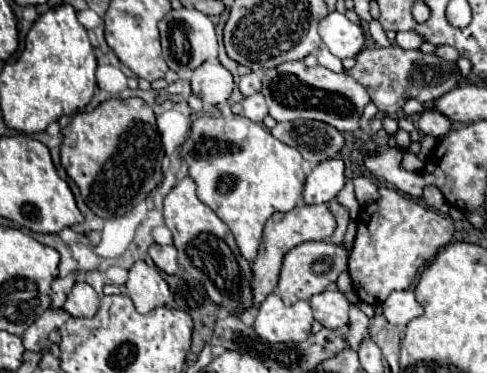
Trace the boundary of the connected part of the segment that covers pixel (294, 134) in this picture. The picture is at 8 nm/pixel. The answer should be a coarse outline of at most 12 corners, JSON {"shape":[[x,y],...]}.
{"shape":[[321,121],[277,123],[271,135],[311,165],[335,157],[341,131]]}

